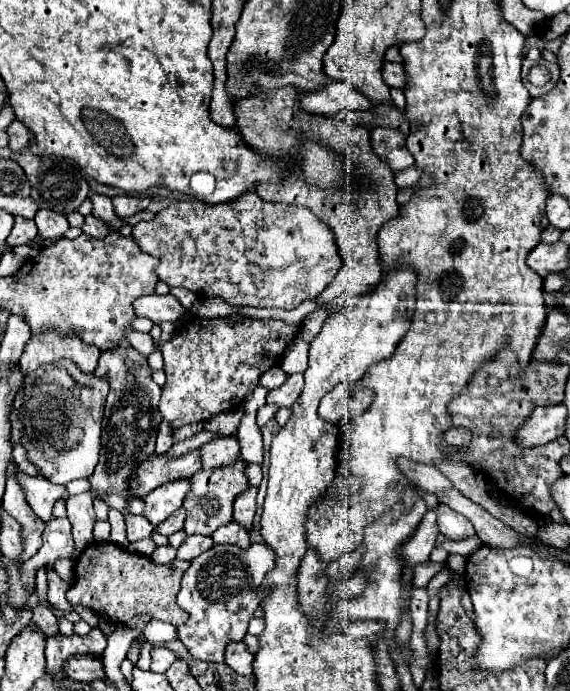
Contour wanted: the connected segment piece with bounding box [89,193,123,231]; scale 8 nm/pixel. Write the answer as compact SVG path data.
M89 193L89 201L93 203L93 215L97 219L103 219L107 225L111 225L111 229L121 229L123 221L113 213L113 205L111 205L111 199L105 197L105 195L99 195L99 193Z

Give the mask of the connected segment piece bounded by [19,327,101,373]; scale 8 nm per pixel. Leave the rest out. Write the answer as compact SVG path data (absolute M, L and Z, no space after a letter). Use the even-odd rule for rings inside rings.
M47 327L41 333L33 335L33 339L29 339L29 343L21 355L19 367L23 373L31 373L39 365L53 363L59 359L71 359L73 363L79 365L81 371L93 373L97 369L99 355L101 355L101 351L95 345L83 343L73 333L61 335L59 331Z

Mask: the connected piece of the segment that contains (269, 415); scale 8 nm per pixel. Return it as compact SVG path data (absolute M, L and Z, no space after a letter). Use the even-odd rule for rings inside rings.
M265 405L265 407L261 407L261 409L259 409L259 413L257 413L257 425L259 425L259 427L263 427L269 419L273 419L273 417L275 417L277 409L279 409L279 405Z

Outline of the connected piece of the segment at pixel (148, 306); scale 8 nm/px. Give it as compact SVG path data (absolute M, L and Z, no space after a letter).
M145 295L135 299L133 303L135 315L137 317L147 317L153 323L163 323L163 321L179 321L181 315L185 313L185 307L173 297L173 295Z

